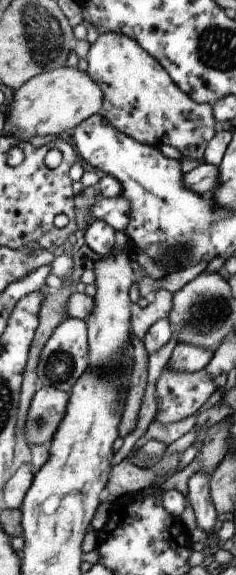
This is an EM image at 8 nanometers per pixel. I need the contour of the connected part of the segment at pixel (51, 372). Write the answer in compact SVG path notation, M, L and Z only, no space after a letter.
M65 317L48 336L40 350L36 375L38 386L53 387L68 393L88 365L87 329L85 320Z

